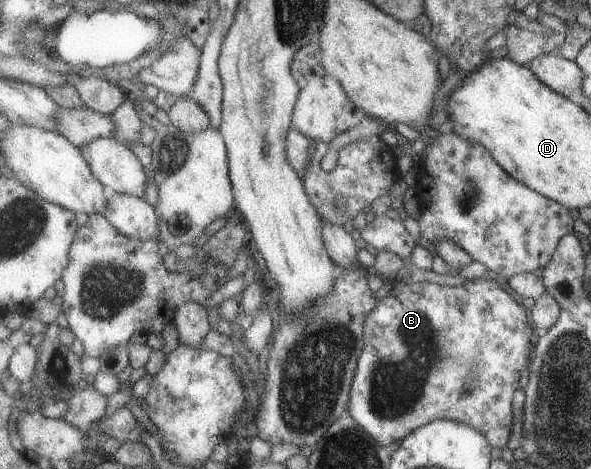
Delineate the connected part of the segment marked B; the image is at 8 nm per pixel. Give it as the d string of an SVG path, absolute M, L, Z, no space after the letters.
M486 278L468 280L461 285L448 286L422 281L404 285L396 283L392 292L384 297L378 307L367 315L364 327L365 347L360 355L359 367L356 369L355 383L352 385L351 407L346 414L353 418L362 428L372 435L382 446L388 447L394 442L400 442L411 435L412 432L431 423L436 419L454 419L461 423L472 425L484 436L494 448L504 448L511 439L515 422L514 398L522 382L524 370L531 364L531 356L536 344L536 330L530 321L530 310L524 307L502 280L491 281Z

